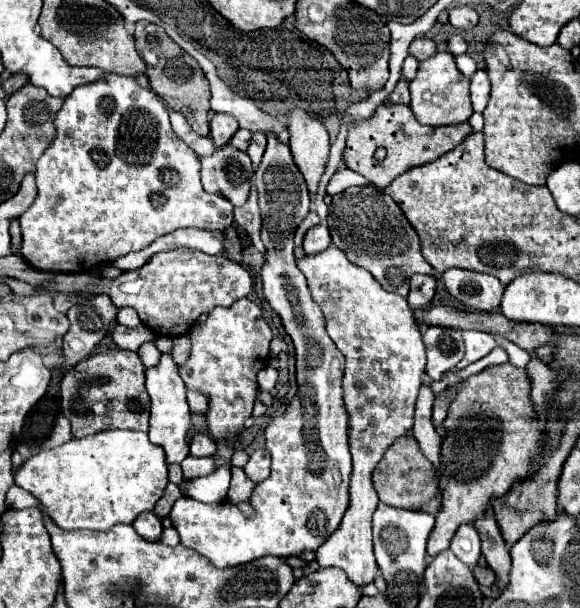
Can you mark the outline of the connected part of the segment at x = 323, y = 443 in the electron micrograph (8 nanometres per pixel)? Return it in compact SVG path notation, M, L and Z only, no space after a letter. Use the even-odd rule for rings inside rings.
M267 134L267 150L263 154L259 168L255 170L255 184L259 190L259 208L263 216L261 240L267 248L265 266L261 270L263 294L265 294L265 300L271 304L271 308L281 316L281 322L295 344L299 392L287 406L285 414L275 416L265 430L267 450L273 456L273 466L271 466L271 476L255 484L255 490L249 498L249 504L253 506L253 514L245 516L239 510L239 506L229 504L229 502L203 504L189 496L181 496L171 508L169 518L181 536L181 544L197 550L201 556L209 558L213 566L217 568L247 564L269 554L279 556L279 558L289 558L289 556L301 556L303 550L317 550L339 528L341 518L345 516L349 508L349 478L353 470L351 452L349 452L349 416L343 406L343 394L341 394L341 378L343 378L345 360L339 348L335 348L335 342L331 342L331 338L327 336L323 312L315 304L309 292L307 280L303 272L299 272L295 264L295 256L293 256L293 248L295 248L293 232L307 216L311 198L305 186L305 180L293 162L289 146L281 144L275 138L275 134Z

